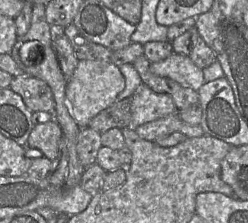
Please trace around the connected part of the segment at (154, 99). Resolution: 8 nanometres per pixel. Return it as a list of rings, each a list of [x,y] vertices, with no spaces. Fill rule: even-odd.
[[[143,83],[131,96],[133,128],[176,112],[177,108],[170,95],[156,92]]]

